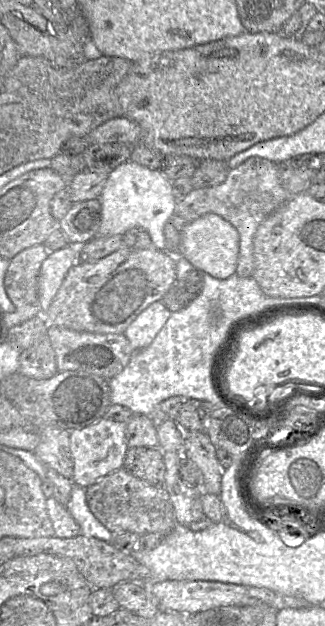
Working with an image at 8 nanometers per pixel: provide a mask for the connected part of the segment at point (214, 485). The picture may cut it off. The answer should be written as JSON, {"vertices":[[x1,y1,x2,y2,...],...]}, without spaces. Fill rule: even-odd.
{"vertices":[[202,432,184,433,182,455,196,464,200,472,200,491,219,495,223,469,216,457,216,446]]}

